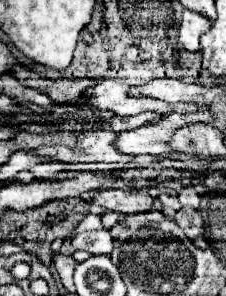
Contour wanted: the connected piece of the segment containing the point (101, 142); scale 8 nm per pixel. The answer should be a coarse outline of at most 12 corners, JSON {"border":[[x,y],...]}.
{"border":[[113,130],[79,132],[79,146],[39,146],[59,162],[147,166],[159,156],[123,156]]}

